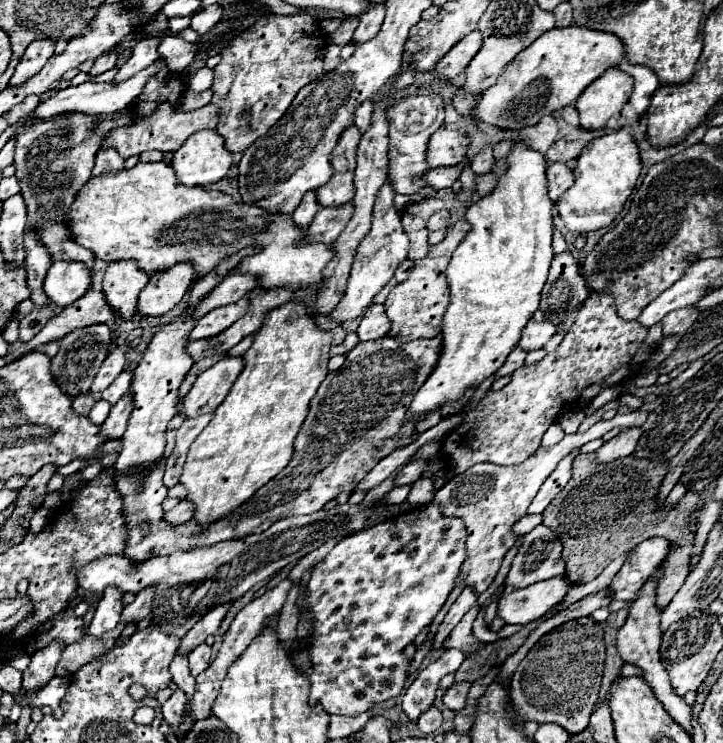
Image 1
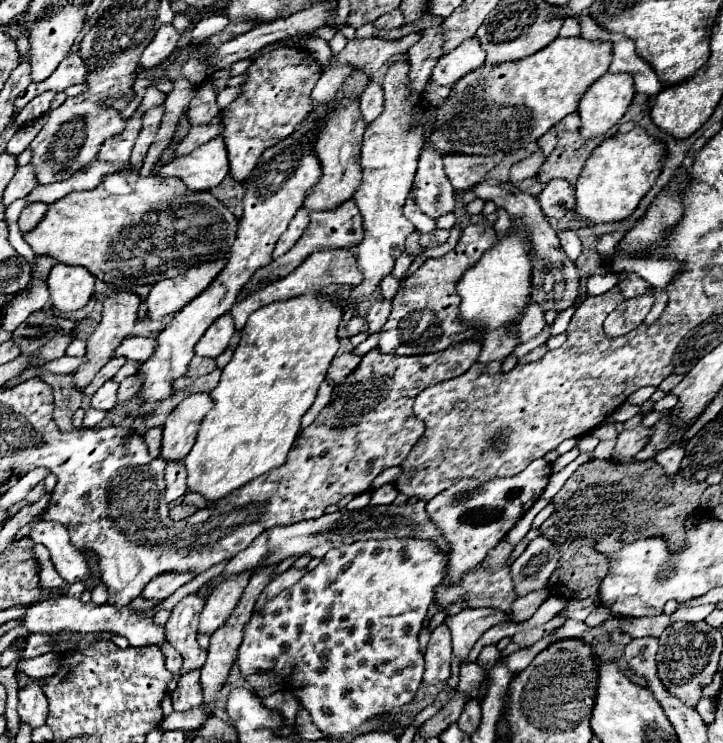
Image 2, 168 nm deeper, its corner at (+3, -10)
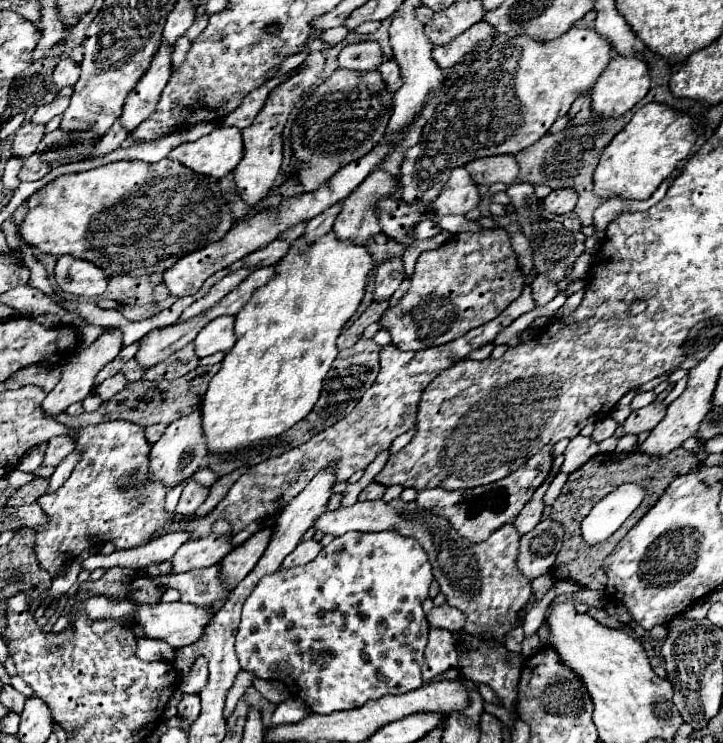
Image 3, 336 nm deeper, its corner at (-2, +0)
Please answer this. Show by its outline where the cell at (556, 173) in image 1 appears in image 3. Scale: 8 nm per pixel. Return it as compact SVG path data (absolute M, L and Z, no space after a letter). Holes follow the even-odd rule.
M553 190L545 200L543 208L551 214L569 214L575 210L577 194L573 190Z

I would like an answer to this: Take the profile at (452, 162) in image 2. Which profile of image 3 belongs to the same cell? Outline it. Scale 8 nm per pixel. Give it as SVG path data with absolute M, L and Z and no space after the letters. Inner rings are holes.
M497 156L497 158L481 158L477 162L469 162L465 166L477 184L491 186L495 182L503 182L507 186L517 182L519 166L513 156Z

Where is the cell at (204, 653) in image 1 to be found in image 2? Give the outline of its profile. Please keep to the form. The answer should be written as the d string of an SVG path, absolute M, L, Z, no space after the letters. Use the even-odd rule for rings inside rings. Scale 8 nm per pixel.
M190 670L190 672L182 674L172 692L174 710L186 712L194 706L200 706L202 700L204 700L204 696L202 696L202 686L200 686L200 670Z

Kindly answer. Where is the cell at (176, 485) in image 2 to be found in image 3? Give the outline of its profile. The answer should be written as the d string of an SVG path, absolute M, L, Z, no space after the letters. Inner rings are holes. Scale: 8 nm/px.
M181 484L181 486L173 486L173 490L167 492L167 496L165 496L165 512L167 512L167 514L173 514L173 512L175 512L175 506L177 506L177 502L179 502L181 490L183 490L183 484Z

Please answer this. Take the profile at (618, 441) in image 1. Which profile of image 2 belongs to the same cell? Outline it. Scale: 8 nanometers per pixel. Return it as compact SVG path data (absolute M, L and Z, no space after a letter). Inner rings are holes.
M636 414L634 418L624 422L624 430L616 440L616 448L614 448L616 452L612 454L612 460L628 462L630 458L636 456L636 452L640 452L646 446L646 442L650 440L650 428L644 428L640 422L642 422L642 414Z

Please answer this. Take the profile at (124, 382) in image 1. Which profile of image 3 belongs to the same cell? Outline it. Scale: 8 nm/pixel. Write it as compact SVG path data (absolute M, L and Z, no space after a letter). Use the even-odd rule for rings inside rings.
M119 372L119 374L107 378L105 382L101 382L101 384L95 388L95 392L101 396L101 400L109 400L109 398L115 396L125 384L127 384L127 380L125 380L123 372Z

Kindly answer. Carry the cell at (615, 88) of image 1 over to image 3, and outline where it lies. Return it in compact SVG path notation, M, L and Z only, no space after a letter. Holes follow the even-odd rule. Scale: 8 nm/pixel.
M617 56L609 62L609 66L605 68L605 72L599 76L599 80L595 82L595 86L591 88L591 106L593 112L601 114L601 116L613 116L619 118L623 116L627 110L631 110L639 100L645 98L645 94L651 88L651 76L649 76L649 66L637 58L637 56Z

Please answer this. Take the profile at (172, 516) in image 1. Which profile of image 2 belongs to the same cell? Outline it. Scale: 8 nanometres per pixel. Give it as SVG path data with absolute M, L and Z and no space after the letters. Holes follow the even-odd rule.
M180 504L180 506L176 506L176 508L170 510L170 518L172 520L184 520L184 518L192 516L196 510L198 510L196 506L184 506L184 504Z

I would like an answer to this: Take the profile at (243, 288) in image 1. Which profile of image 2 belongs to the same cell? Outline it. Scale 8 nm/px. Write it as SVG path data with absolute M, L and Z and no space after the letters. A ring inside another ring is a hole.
M348 200L346 204L342 204L340 208L334 210L324 210L324 212L310 212L310 224L304 230L304 234L300 236L300 240L296 242L294 248L290 248L290 252L286 252L284 256L272 260L270 264L262 266L260 270L254 272L254 276L242 286L240 296L238 298L246 298L252 292L288 276L290 272L294 272L312 252L316 250L324 250L324 248L348 248L348 244L352 244L352 240L362 240L362 220L360 220L360 210L356 208L356 204L352 204L352 200Z

